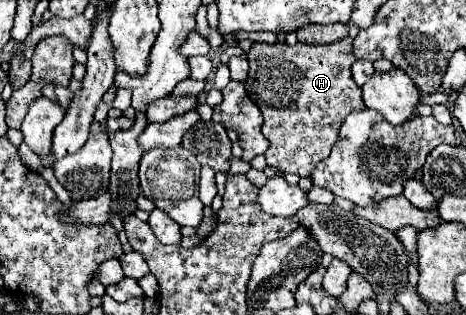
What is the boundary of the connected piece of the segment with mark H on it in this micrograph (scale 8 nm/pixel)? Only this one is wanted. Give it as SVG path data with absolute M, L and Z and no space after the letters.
M347 36L333 44L309 46L297 42L295 46L289 44L263 44L253 42L247 58L249 58L249 76L245 80L245 90L249 98L259 106L265 122L263 122L263 136L271 142L269 150L265 152L267 164L277 166L285 173L311 176L313 168L325 160L339 138L339 128L347 114L359 112L365 108L361 98L361 88L351 78L351 64L357 60L353 56L353 40Z

